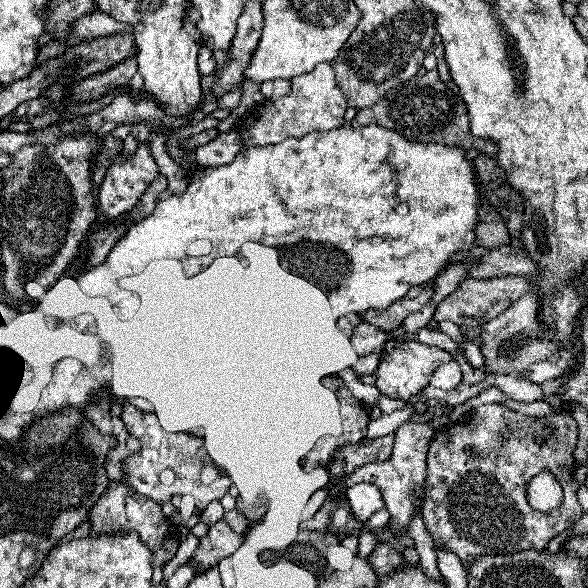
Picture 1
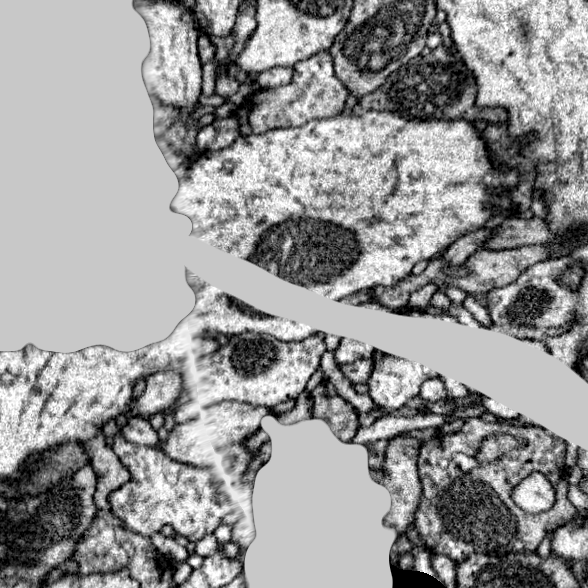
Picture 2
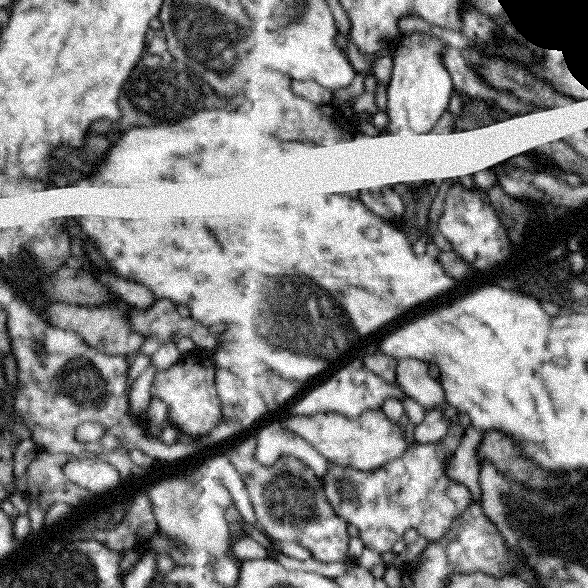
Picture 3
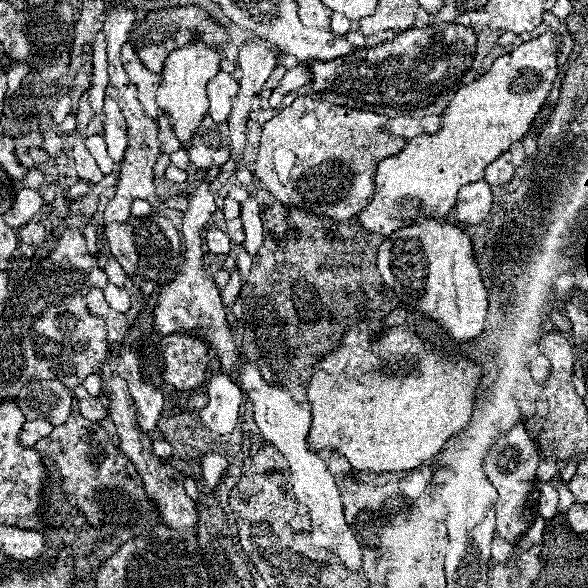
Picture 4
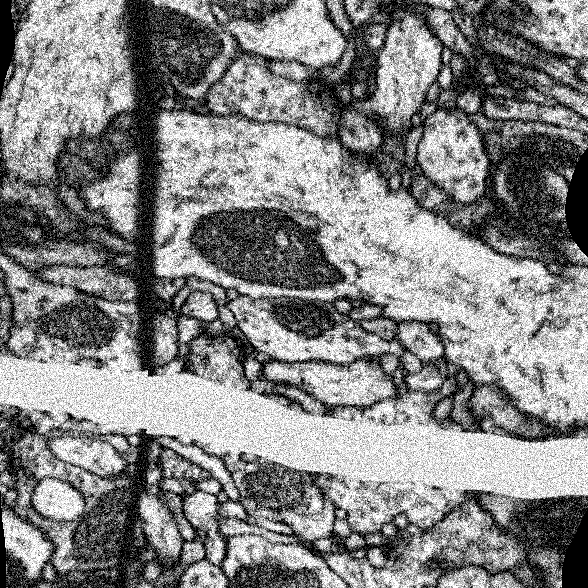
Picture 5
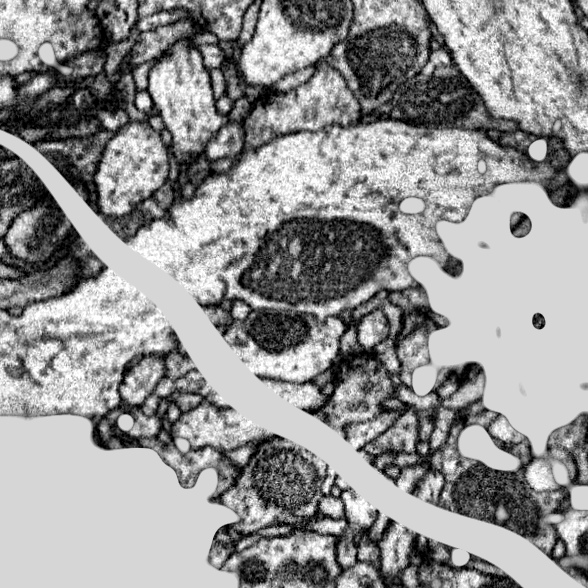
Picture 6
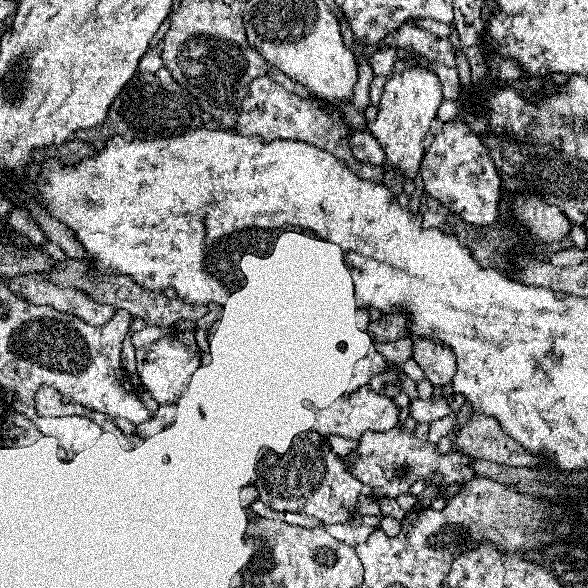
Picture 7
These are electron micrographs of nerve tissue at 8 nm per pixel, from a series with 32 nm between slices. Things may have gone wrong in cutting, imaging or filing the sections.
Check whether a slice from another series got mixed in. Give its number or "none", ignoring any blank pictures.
4

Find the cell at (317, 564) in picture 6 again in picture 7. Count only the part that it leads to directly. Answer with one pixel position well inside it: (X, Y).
(298, 575)

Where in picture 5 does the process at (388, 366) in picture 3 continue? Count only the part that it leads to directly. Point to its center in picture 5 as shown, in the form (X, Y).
(383, 328)

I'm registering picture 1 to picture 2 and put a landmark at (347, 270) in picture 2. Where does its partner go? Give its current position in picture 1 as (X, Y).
(345, 290)

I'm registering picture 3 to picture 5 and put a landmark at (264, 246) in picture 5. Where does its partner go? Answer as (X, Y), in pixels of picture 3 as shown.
(293, 311)

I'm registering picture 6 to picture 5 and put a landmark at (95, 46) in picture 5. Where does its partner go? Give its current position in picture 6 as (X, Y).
(525, 67)

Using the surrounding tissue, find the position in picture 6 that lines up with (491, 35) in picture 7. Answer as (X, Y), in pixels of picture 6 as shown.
(98, 32)

